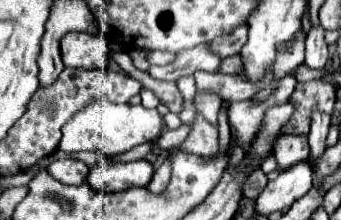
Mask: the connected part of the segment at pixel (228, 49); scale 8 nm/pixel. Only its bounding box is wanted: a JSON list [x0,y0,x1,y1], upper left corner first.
[209,25,247,59]

